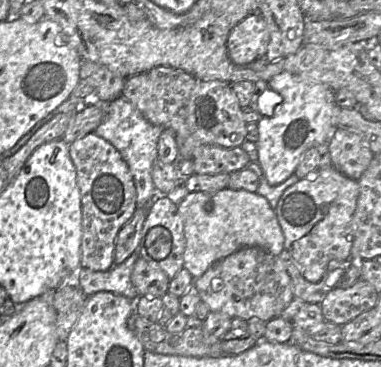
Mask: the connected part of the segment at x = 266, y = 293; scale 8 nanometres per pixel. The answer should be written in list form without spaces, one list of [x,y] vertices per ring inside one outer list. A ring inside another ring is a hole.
[[[258,247],[242,248],[215,262],[193,285],[209,311],[244,320],[258,318],[267,322],[280,316],[294,299],[292,280],[279,256]]]

